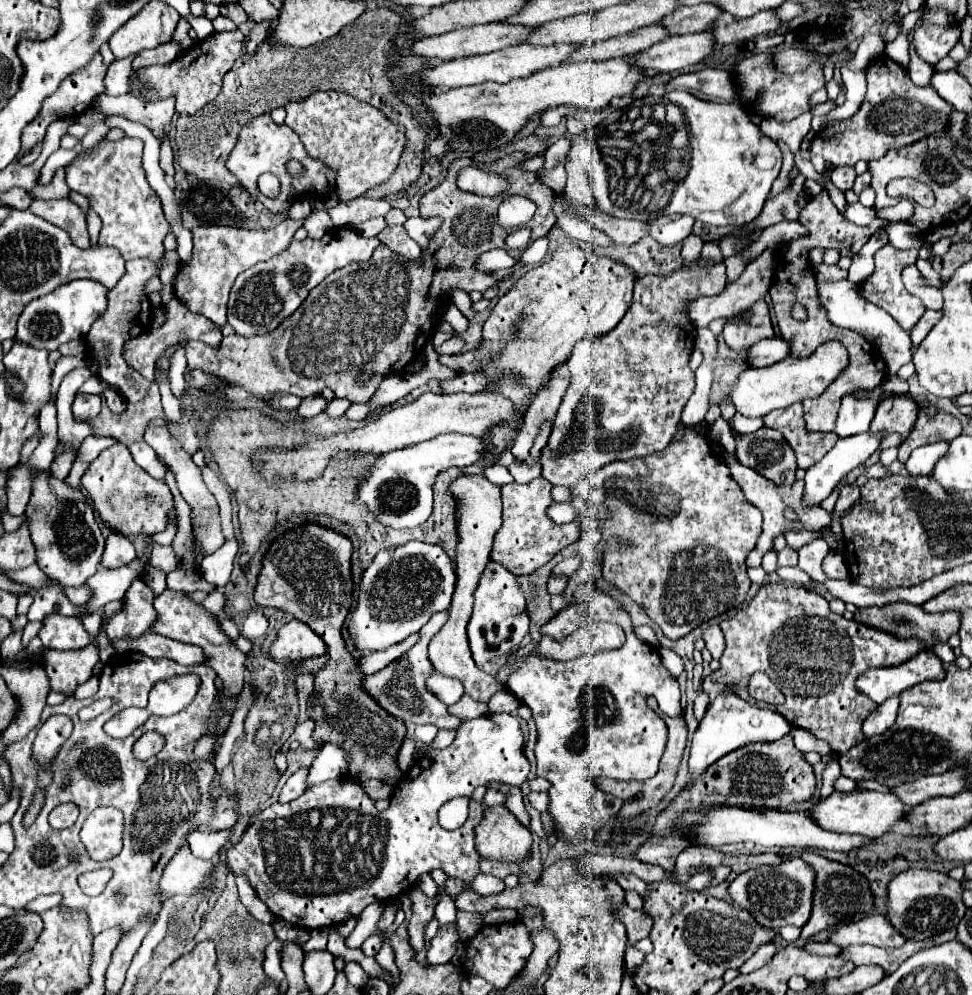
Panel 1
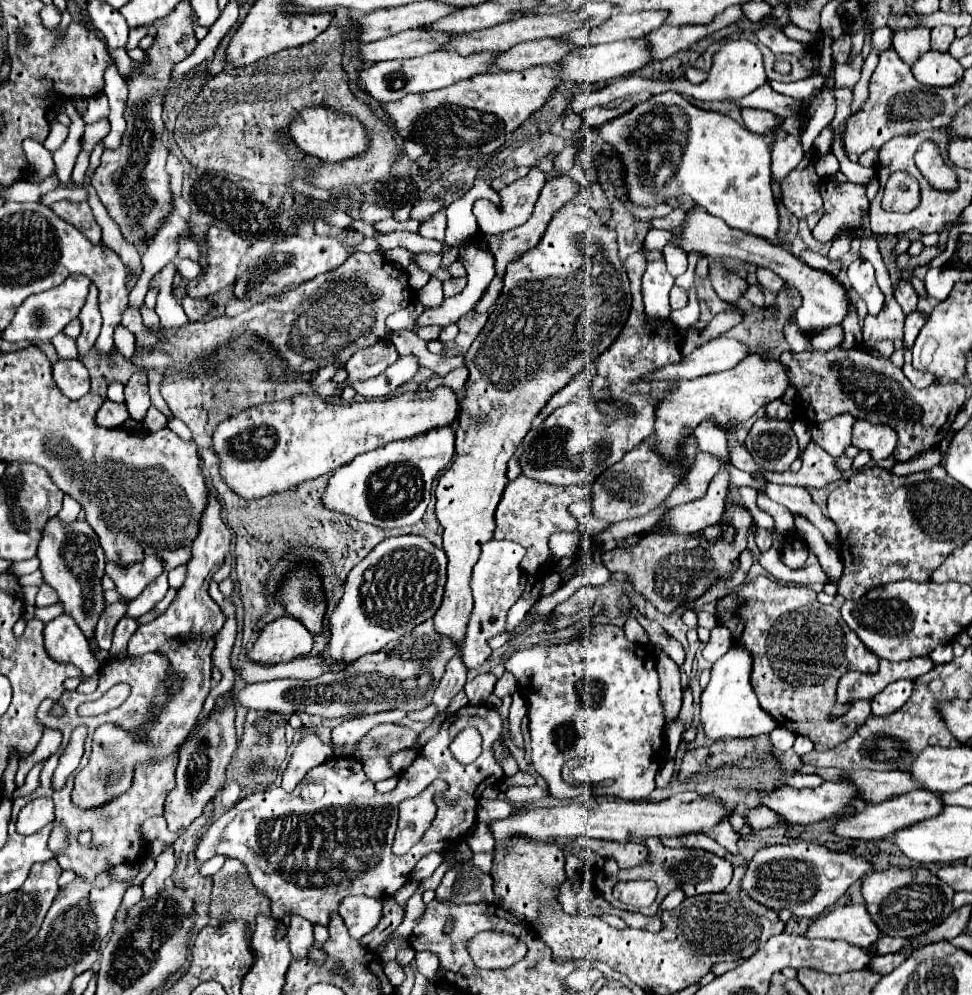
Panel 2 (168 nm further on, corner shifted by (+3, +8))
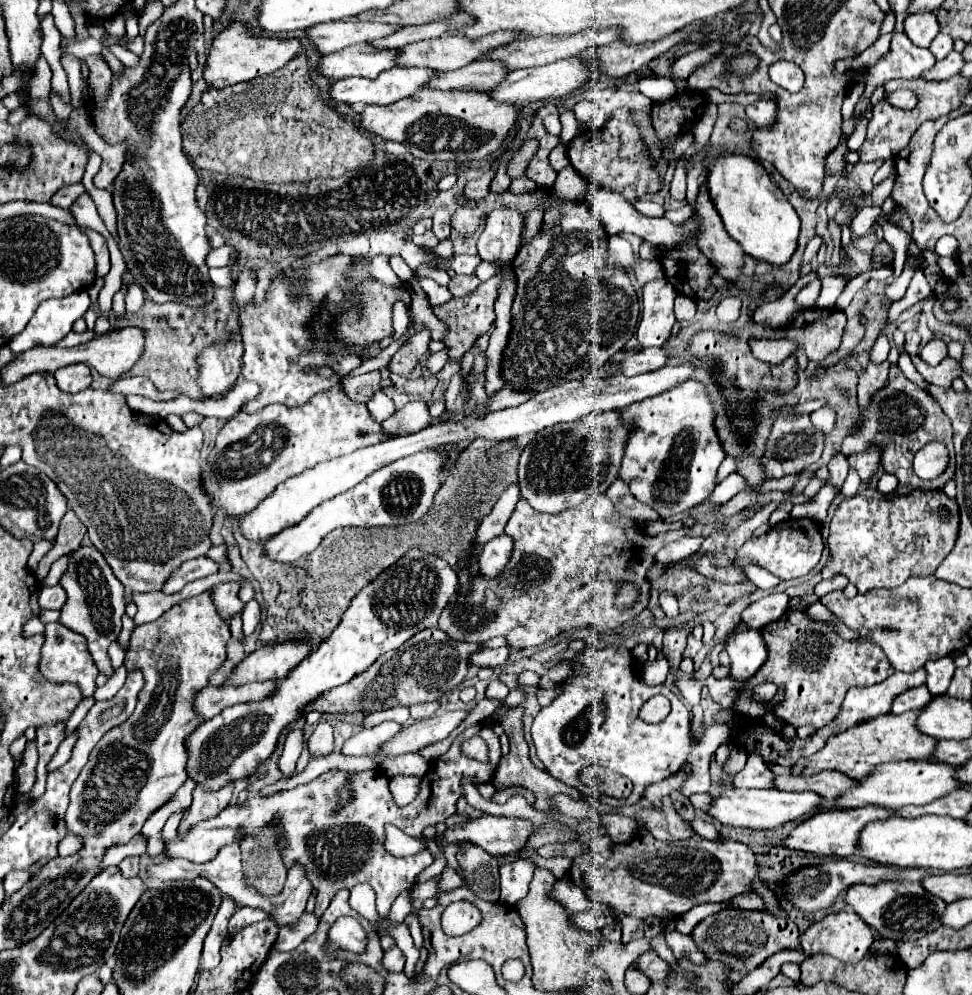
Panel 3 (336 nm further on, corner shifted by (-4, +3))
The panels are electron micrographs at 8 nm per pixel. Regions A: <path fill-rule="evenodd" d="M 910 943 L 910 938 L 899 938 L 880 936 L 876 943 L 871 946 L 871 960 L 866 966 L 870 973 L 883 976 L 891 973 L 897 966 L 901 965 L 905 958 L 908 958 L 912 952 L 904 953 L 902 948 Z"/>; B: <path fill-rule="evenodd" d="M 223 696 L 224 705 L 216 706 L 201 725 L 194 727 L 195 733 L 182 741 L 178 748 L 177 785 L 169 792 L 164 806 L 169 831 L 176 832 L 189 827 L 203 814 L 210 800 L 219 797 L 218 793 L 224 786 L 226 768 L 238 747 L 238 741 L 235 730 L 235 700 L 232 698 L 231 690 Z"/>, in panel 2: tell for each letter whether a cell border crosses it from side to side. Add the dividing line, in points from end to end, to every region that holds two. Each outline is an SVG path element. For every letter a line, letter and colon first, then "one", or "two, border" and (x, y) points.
A: two, border (900, 951), (886, 954), (873, 955)
B: one

